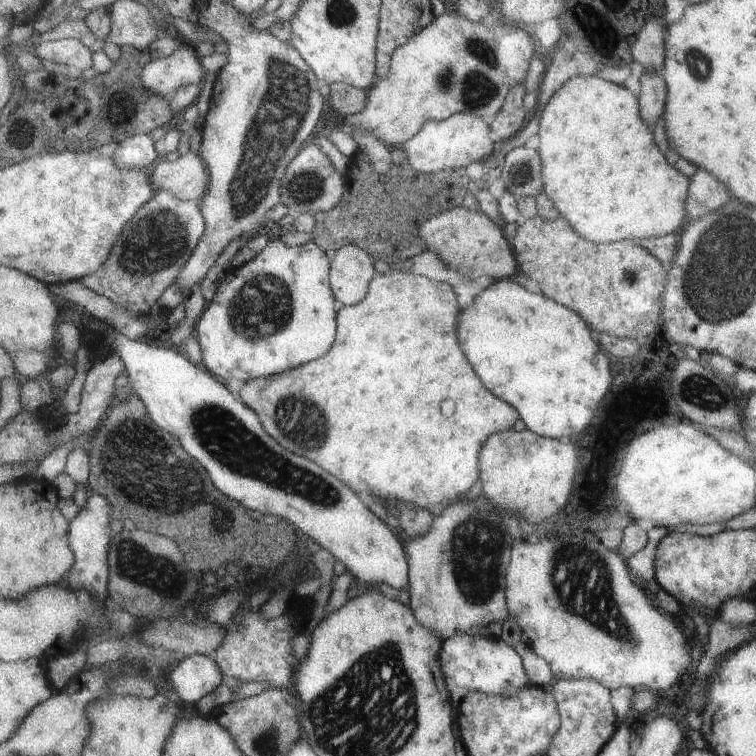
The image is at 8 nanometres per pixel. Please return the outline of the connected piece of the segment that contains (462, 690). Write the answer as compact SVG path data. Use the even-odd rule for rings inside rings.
M457 633L443 642L440 663L455 709L461 706L471 691L493 696L515 697L531 684L524 659L516 647L499 635L484 637Z

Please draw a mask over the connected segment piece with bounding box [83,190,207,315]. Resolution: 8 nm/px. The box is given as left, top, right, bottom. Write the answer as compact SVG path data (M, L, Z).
M158 190L141 209L141 214L124 230L109 262L95 276L85 278L85 286L105 295L117 306L142 315L157 311L158 300L185 268L207 230L201 202L185 201L171 191Z

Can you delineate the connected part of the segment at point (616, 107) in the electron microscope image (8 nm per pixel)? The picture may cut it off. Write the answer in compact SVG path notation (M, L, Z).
M595 75L576 76L560 88L549 101L541 115L539 123L539 150L542 156L542 179L544 182L544 192L553 200L553 204L561 216L565 216L572 224L572 227L587 241L603 244L603 242L617 242L625 238L637 238L637 240L647 240L648 238L657 238L672 233L679 228L684 216L684 202L687 196L689 179L677 172L672 166L668 165L661 151L655 146L650 130L644 125L643 119L639 116L639 102L633 98L632 91L625 87L607 82L597 78Z

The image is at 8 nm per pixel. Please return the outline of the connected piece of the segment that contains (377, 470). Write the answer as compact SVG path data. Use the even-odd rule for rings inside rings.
M395 272L395 274L379 276L371 282L369 296L361 304L341 308L341 312L337 316L337 322L339 322L337 324L337 342L335 342L333 350L329 352L329 356L315 360L307 366L301 366L297 370L289 370L283 376L279 374L279 376L259 377L257 380L247 381L242 386L241 398L245 405L252 408L258 415L261 414L261 422L265 422L265 430L269 430L269 434L273 434L273 438L277 438L277 442L281 442L287 450L296 455L317 462L319 466L329 470L329 474L341 478L344 483L349 482L349 486L353 486L352 489L356 491L357 495L373 495L381 502L386 498L392 499L394 503L401 502L401 500L415 502L427 510L435 511L437 510L435 506L441 504L443 500L453 500L477 484L477 480L481 476L477 458L479 458L479 452L481 452L485 440L493 432L513 429L520 418L520 412L517 412L511 404L497 398L493 392L489 392L483 386L483 382L479 380L479 376L475 374L473 366L469 364L469 360L465 358L465 354L457 342L457 318L459 318L457 296L448 283L433 282L425 276L417 276L411 272ZM443 402L455 402L457 412L453 416L447 416L443 412Z

